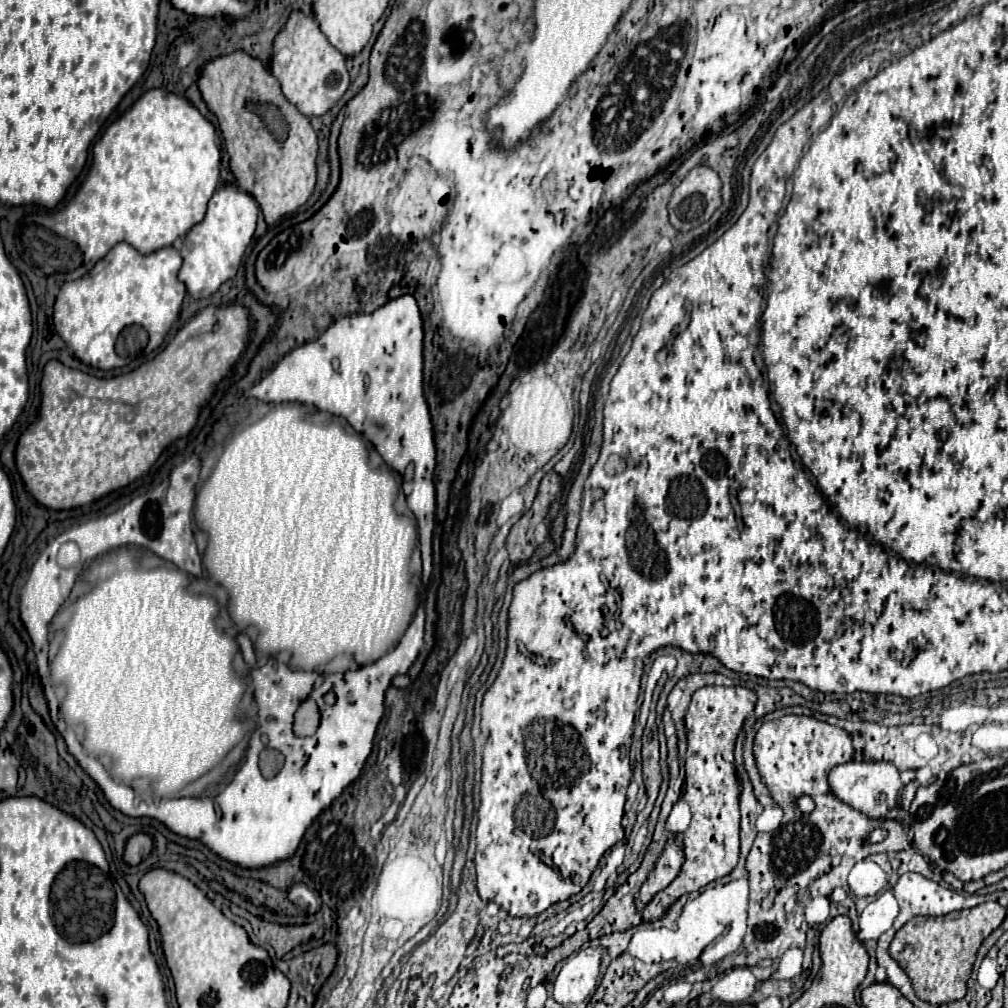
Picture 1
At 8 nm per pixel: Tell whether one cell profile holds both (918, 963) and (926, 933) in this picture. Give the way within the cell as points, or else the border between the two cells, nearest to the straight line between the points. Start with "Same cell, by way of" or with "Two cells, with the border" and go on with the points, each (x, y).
Same cell, by way of (925, 950)

